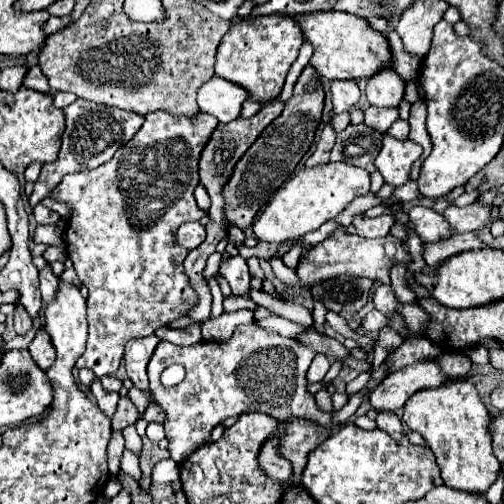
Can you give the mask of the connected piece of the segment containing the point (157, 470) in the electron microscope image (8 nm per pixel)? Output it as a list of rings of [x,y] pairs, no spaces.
[[[171,458],[158,462],[152,472],[152,482],[154,483],[172,483],[179,479],[179,465]]]

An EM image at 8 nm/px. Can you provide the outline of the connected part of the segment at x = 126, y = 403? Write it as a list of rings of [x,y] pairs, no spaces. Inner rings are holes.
[[[125,396],[119,400],[119,406],[117,406],[117,412],[113,414],[111,422],[113,422],[113,430],[117,432],[123,432],[123,428],[135,424],[139,420],[139,412],[137,412],[137,406],[133,406],[131,398]]]

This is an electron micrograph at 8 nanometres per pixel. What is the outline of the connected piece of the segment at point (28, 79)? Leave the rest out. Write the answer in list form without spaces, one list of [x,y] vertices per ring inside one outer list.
[[[31,66],[31,68],[29,68],[29,76],[25,76],[23,86],[25,86],[25,88],[31,88],[31,90],[37,90],[37,92],[41,92],[41,94],[49,94],[49,92],[51,92],[49,80],[47,80],[47,76],[41,72],[39,66]]]

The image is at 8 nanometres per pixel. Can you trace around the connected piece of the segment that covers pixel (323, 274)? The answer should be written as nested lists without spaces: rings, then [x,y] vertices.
[[[337,226],[323,242],[317,246],[311,246],[305,252],[305,258],[299,260],[299,266],[295,268],[297,276],[305,284],[319,284],[321,280],[329,280],[335,276],[359,276],[377,280],[379,284],[389,284],[389,268],[393,262],[411,262],[409,252],[405,252],[401,240],[387,234],[383,238],[361,238],[357,234],[347,234],[345,226]]]

